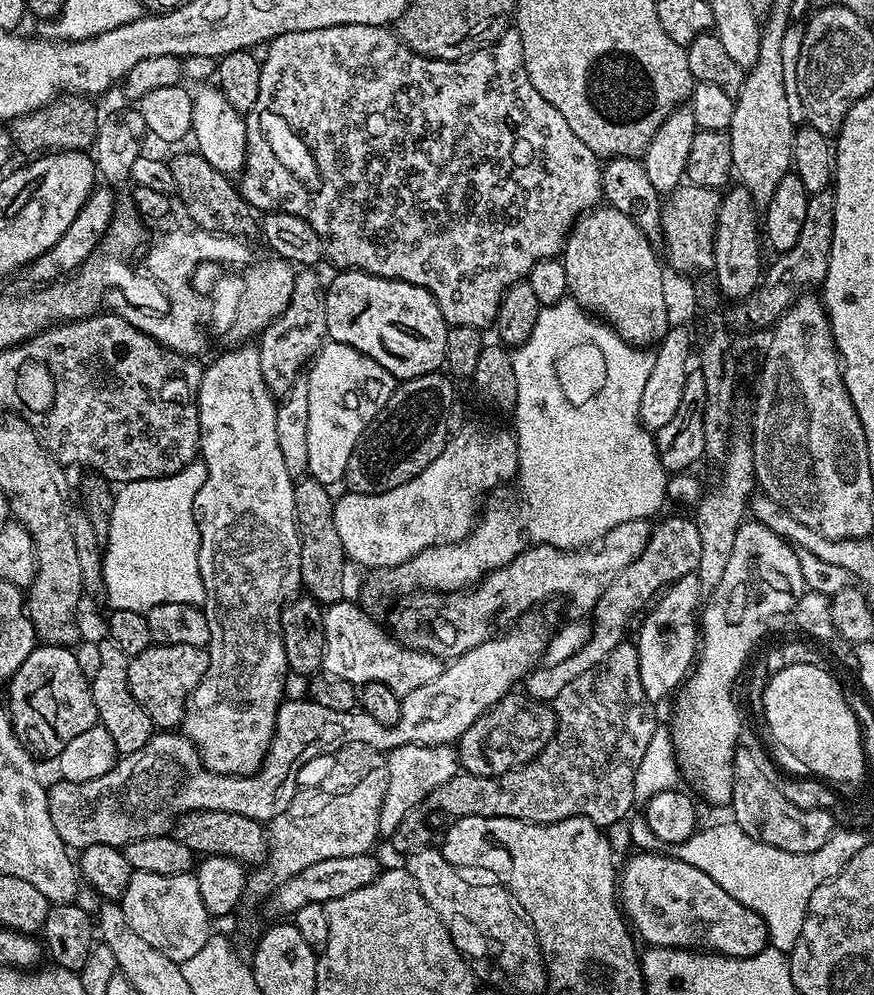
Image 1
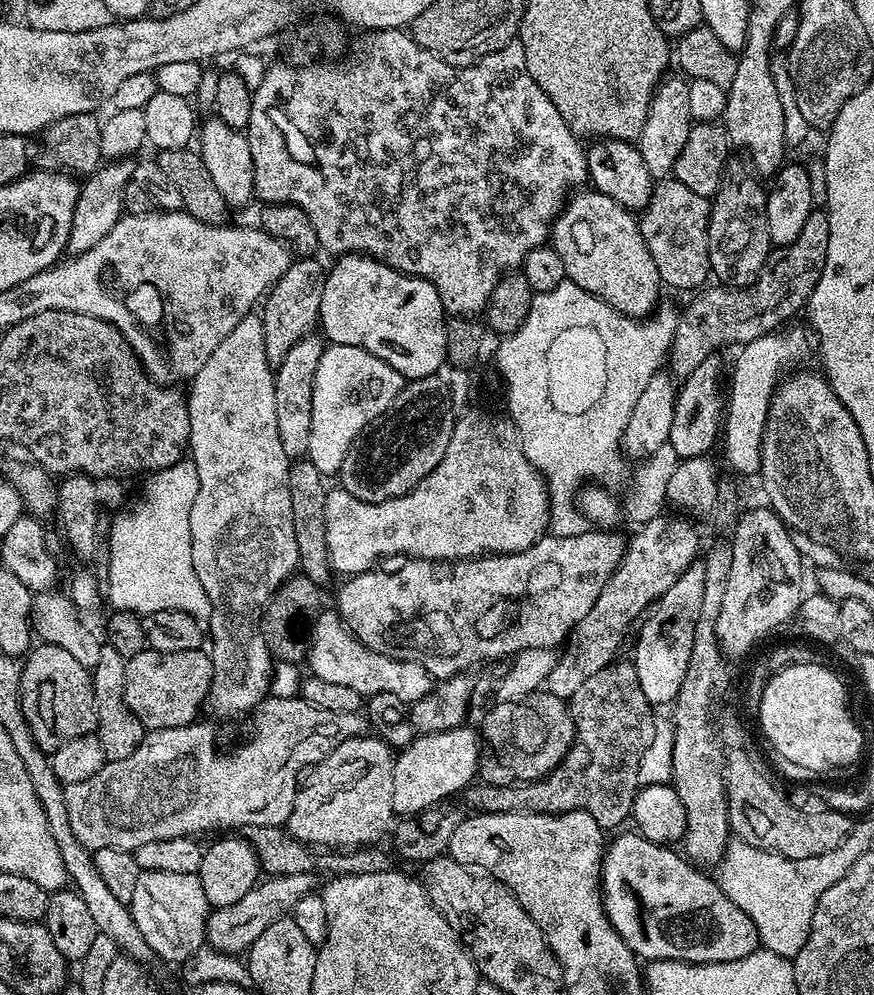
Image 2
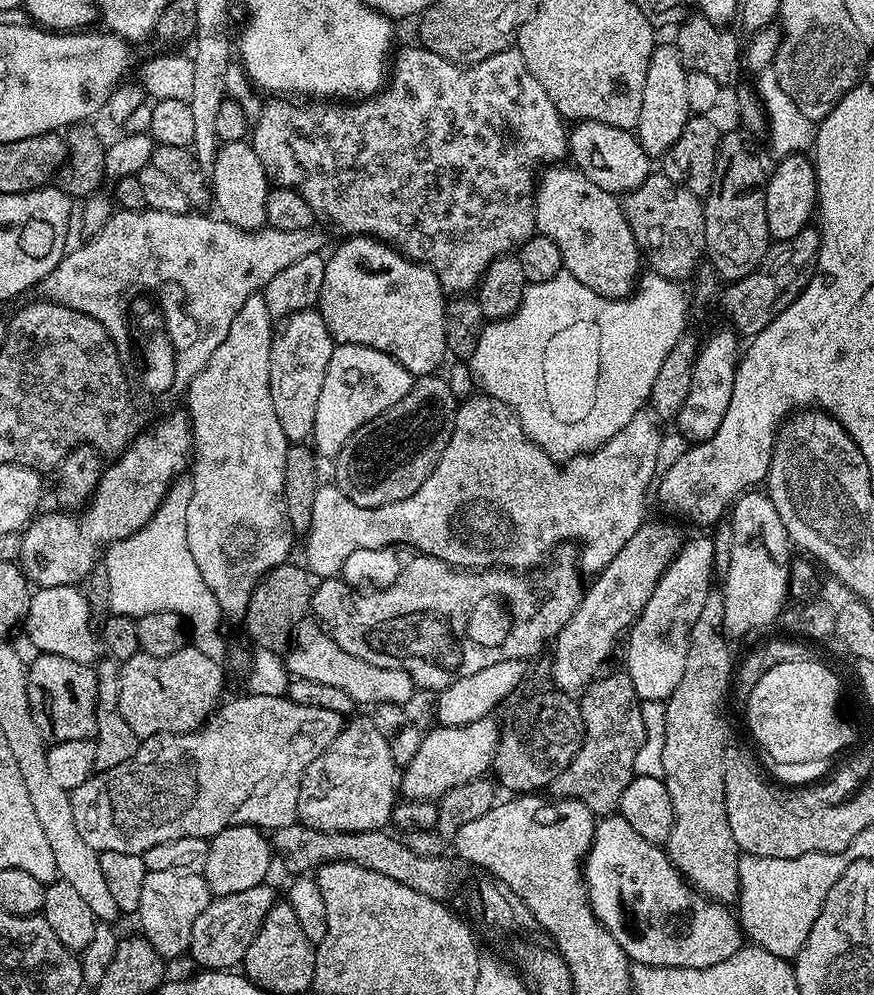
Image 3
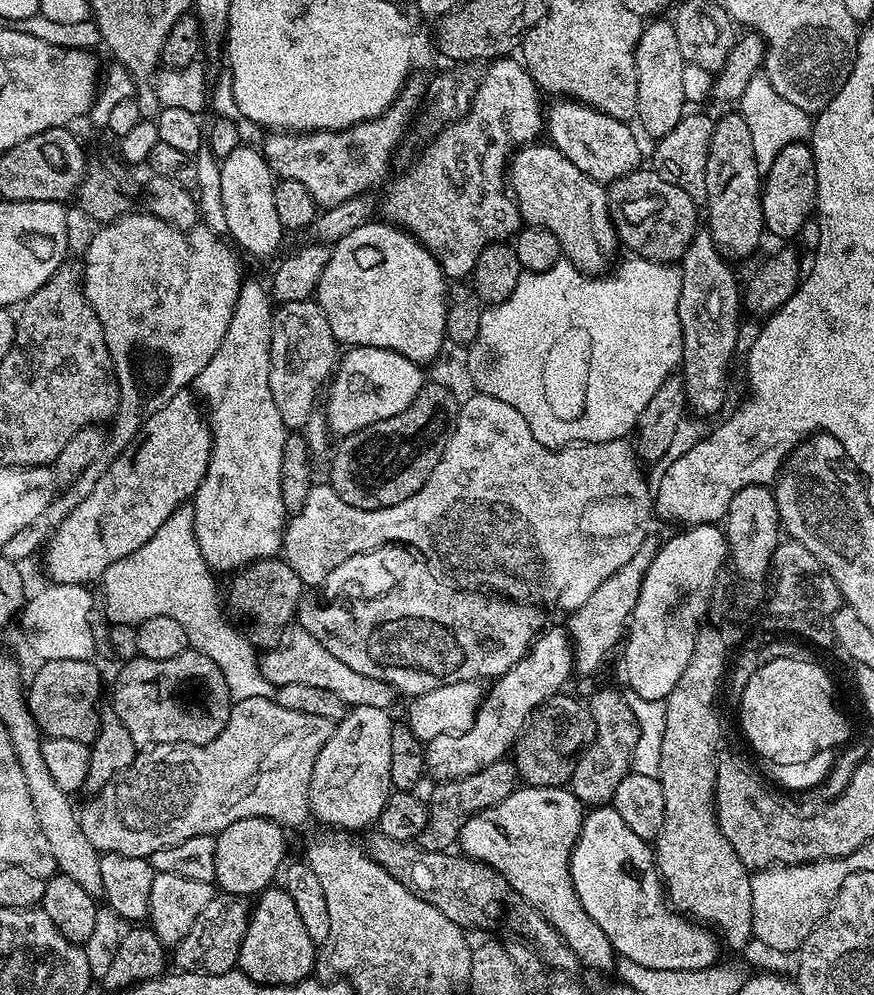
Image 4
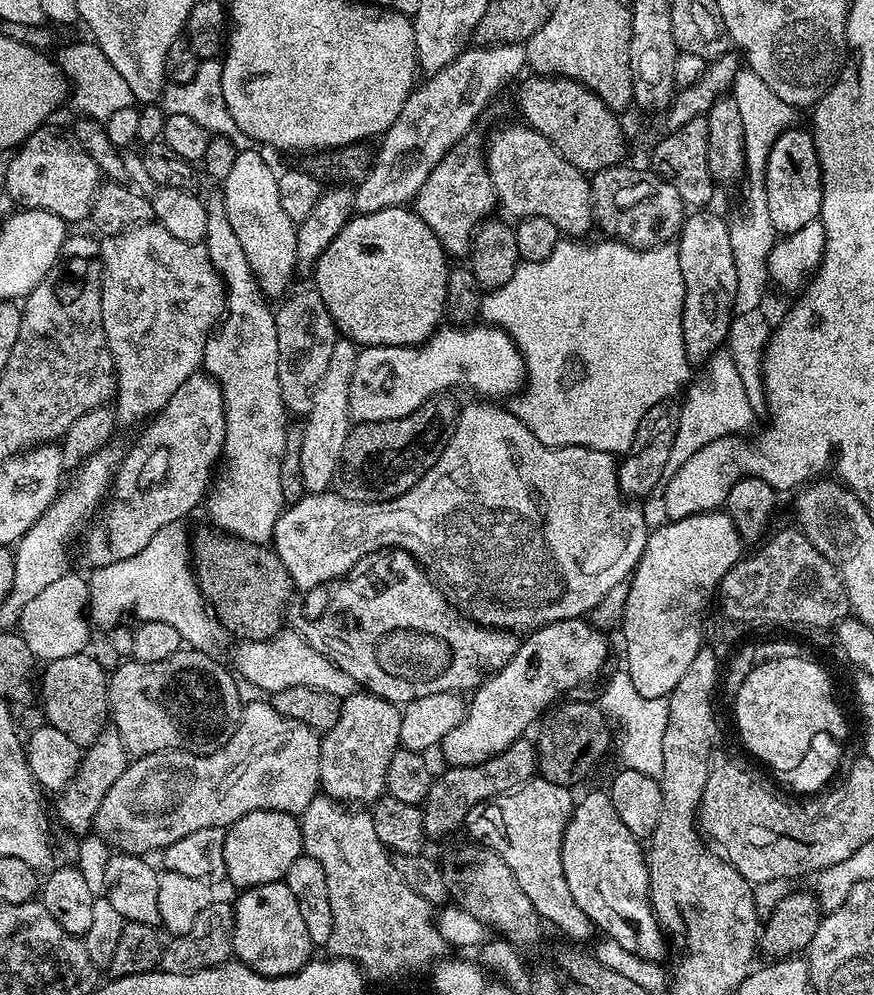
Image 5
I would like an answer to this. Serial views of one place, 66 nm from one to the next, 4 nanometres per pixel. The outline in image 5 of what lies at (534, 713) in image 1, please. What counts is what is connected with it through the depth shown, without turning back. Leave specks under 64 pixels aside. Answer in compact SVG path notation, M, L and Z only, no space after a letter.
M560 702L553 705L541 717L538 729L540 728L540 736L536 738L536 746L538 753L538 770L541 777L545 780L552 781L556 785L573 786L579 782L583 776L588 776L592 772L592 767L603 758L608 752L608 747L613 747L614 732L608 729L609 717L596 704L587 704L586 702Z

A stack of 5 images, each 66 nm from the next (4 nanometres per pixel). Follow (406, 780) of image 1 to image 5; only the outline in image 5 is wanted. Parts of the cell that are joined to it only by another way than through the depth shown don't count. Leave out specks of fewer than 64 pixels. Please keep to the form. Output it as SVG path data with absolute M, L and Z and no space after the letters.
M584 618L550 622L534 632L527 633L519 641L514 658L510 658L510 662L506 662L502 670L488 677L471 693L461 724L454 727L439 743L439 751L444 751L444 764L451 767L474 766L486 762L521 739L527 733L524 731L532 723L535 725L570 689L578 686L578 682L591 680L597 675L595 672L603 666L604 659L608 656L608 644L604 641L604 636L605 633L601 629Z

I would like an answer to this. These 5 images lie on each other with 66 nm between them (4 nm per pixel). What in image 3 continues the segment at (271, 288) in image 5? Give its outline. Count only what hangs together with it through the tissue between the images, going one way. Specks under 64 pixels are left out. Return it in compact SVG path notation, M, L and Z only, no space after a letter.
M247 139L229 144L221 143L217 147L214 166L210 170L210 187L215 207L220 207L219 215L223 219L245 230L265 227L266 198L270 191L270 181L262 162L258 162L258 154L254 154Z

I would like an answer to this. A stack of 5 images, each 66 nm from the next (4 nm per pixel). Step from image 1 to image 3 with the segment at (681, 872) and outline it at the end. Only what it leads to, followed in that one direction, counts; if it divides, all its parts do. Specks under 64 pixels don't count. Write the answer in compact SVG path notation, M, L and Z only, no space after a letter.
M613 814L597 819L592 845L586 857L586 883L589 906L592 907L594 914L602 922L602 926L606 926L606 930L610 930L610 934L614 934L614 942L618 942L618 946L622 946L622 950L627 954L629 961L645 964L651 968L705 968L706 966L718 966L718 962L726 962L726 958L738 954L738 950L745 947L746 937L740 927L737 913L731 907L700 895L685 880L683 874L674 867L667 851L659 844L646 842L646 838L642 838L642 834L637 834L634 826L630 826L630 822L626 822L626 818L622 815Z

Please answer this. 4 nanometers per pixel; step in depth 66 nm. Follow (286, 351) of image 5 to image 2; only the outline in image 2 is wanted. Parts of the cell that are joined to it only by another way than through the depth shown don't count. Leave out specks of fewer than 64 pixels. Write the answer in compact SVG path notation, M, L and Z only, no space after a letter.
M319 335L304 336L294 346L290 346L290 354L282 358L274 372L274 414L278 414L278 438L282 438L282 450L286 450L289 461L307 457L310 450L310 410L314 410L314 374L318 374L318 362L325 347L325 341Z

